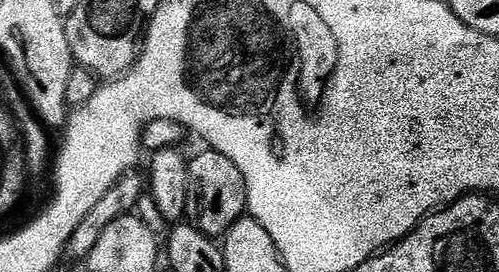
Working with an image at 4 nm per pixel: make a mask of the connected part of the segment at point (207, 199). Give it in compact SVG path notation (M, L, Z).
M212 150L204 151L189 160L185 220L203 234L221 238L240 216L246 215L249 207L247 186L243 182L243 174L239 174L239 166L235 166L231 158L223 158L223 154Z

